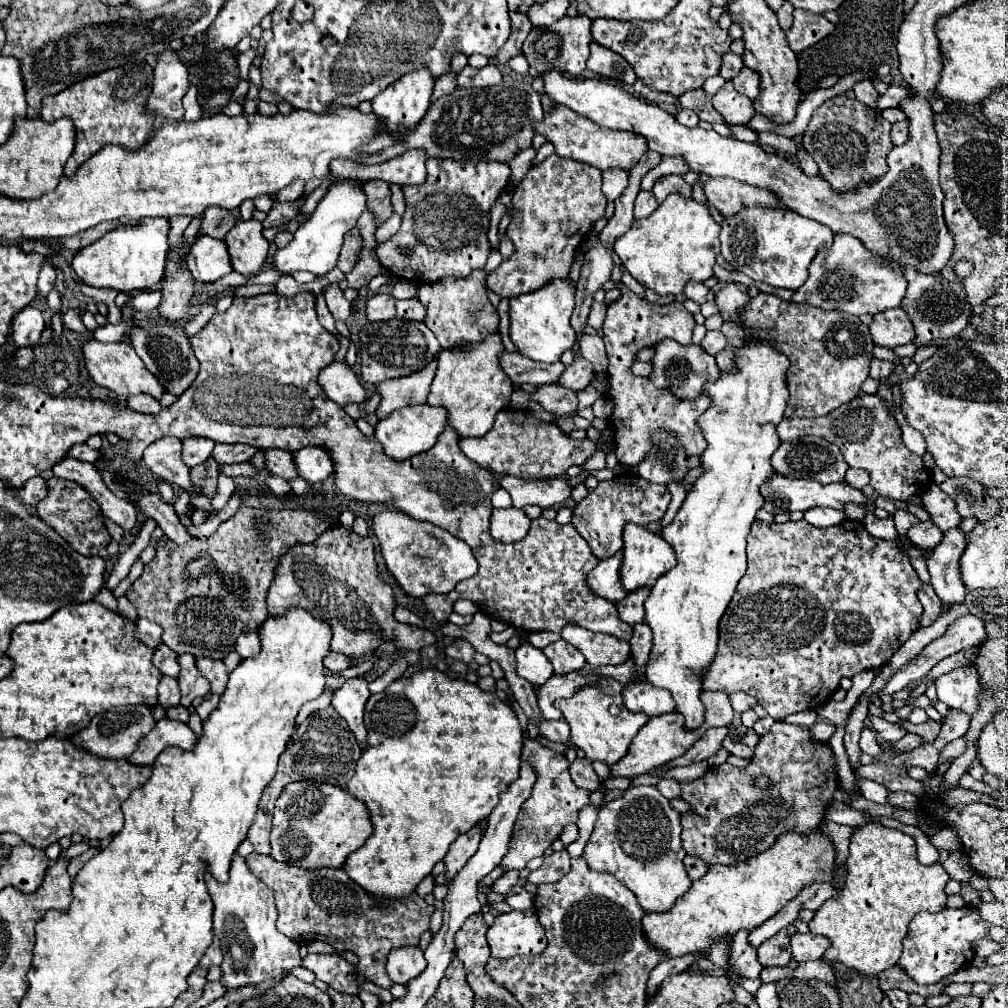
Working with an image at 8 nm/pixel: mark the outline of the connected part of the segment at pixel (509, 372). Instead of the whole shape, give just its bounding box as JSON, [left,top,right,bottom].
[500,352,564,386]

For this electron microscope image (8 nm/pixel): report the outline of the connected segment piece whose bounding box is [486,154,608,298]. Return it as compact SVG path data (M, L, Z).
M552 154L542 164L530 168L524 180L514 188L512 208L516 212L512 212L512 220L506 228L506 236L514 242L514 254L486 276L486 288L502 298L514 298L518 294L528 294L530 290L538 290L546 286L546 282L568 278L576 252L584 236L590 232L590 228L604 216L606 202L608 200L602 192L602 172L594 170L594 166L582 166L582 162L564 160Z

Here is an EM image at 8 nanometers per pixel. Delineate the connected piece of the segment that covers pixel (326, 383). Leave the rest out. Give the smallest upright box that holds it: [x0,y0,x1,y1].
[320,360,366,406]

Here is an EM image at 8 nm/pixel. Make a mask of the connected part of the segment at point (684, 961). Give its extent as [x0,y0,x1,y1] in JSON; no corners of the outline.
[648,954,696,994]

